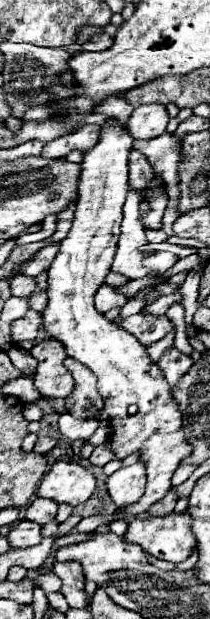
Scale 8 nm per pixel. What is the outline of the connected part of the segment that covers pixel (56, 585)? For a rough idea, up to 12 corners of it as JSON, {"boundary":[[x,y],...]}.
{"boundary":[[28,571],[38,581],[44,593],[60,591],[60,579],[52,571],[36,575]]}

